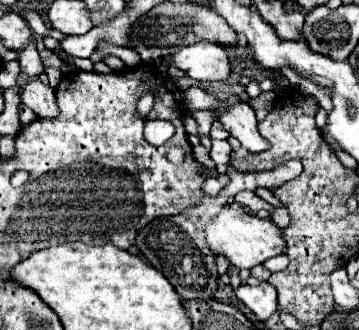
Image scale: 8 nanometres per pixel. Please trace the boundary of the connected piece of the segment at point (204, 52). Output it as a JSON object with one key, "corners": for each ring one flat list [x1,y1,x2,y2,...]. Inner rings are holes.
{"corners":[[199,41,181,47,175,55,167,59,171,67,185,71,195,81,221,81,231,73,227,53,219,43]]}

